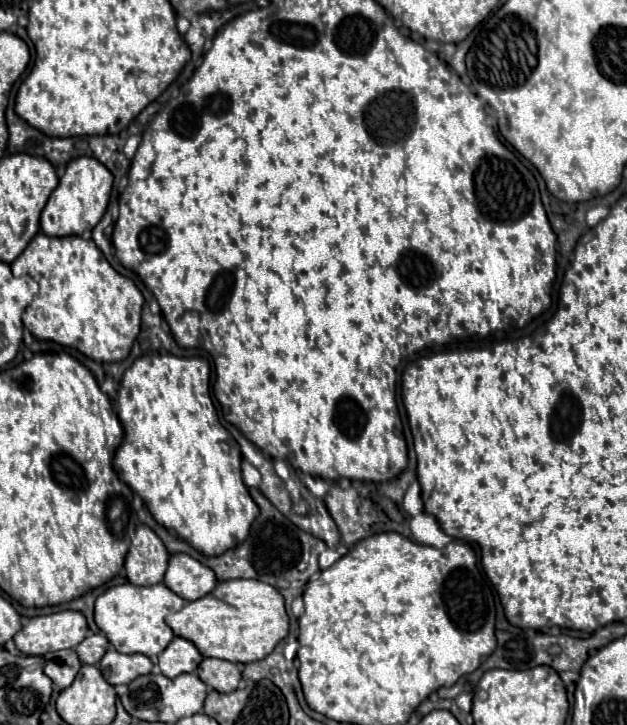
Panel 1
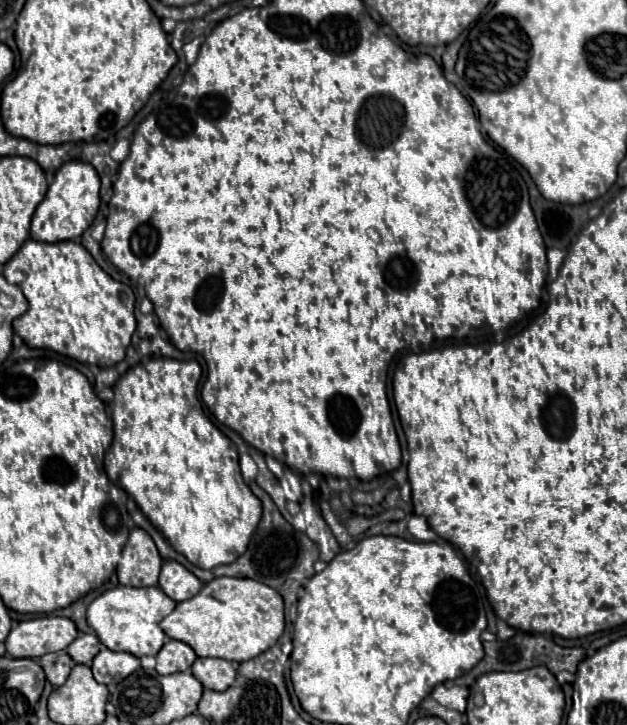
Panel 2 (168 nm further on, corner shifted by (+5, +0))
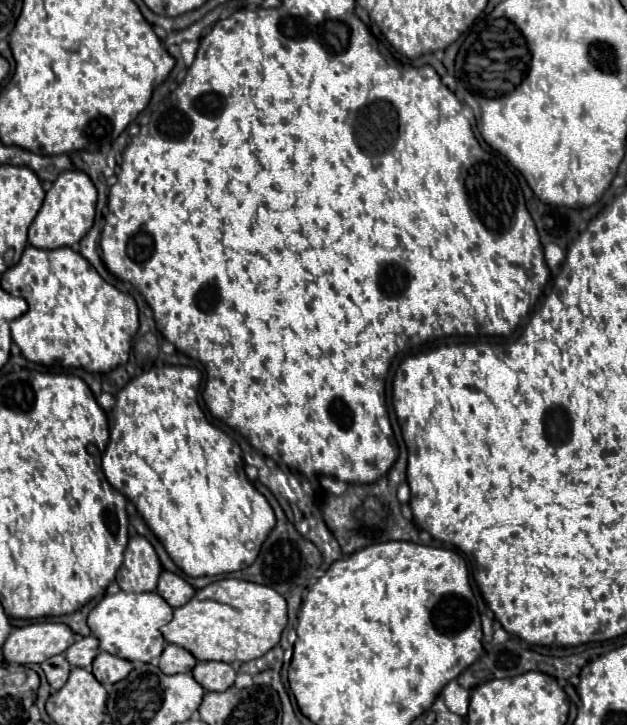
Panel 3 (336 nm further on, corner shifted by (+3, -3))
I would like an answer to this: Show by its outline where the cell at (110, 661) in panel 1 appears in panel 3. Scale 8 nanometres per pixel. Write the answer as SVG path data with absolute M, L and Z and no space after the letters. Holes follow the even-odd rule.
M100 652L94 660L94 676L100 684L116 684L120 680L124 680L124 676L128 676L128 672L134 668L130 660L124 660L124 658L118 658L118 656L112 656L108 652Z

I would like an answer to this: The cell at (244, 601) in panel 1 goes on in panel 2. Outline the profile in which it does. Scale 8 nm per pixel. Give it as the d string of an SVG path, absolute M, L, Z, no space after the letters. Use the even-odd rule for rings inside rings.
M216 577L198 595L176 603L174 611L160 621L162 631L194 649L198 657L248 661L270 649L284 631L284 603L272 587L242 577Z

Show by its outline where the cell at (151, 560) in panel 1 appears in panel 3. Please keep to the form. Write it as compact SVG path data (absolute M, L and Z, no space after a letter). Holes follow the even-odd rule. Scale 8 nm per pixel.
M132 536L124 562L116 574L116 582L124 592L152 592L156 590L162 566L152 548L152 544L144 536Z

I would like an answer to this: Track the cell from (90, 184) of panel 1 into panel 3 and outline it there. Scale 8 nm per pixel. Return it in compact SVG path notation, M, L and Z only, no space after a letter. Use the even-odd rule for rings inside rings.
M80 170L62 172L54 180L52 188L46 192L44 204L36 214L34 222L30 224L28 242L36 248L62 248L62 246L78 244L94 224L96 198L98 198L96 186L86 172Z

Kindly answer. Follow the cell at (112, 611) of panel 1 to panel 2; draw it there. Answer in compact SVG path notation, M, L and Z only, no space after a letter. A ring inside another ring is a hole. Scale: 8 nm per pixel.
M118 585L114 589L104 591L88 605L88 625L98 635L100 643L112 651L126 651L134 657L156 655L162 645L168 641L164 631L160 629L160 621L172 613L176 603L160 589L160 587L124 587Z

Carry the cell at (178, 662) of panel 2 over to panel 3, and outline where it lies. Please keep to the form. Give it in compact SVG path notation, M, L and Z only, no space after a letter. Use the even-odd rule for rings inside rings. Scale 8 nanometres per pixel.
M168 644L160 656L160 670L164 674L180 674L180 672L192 672L192 668L196 666L196 658L176 646L176 644Z

